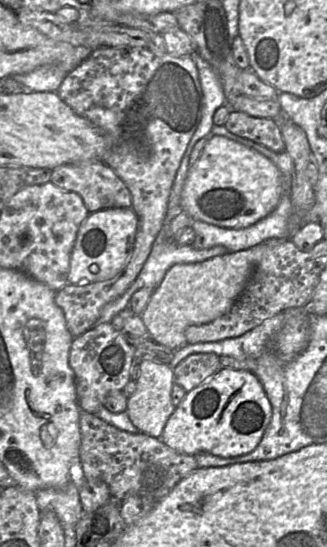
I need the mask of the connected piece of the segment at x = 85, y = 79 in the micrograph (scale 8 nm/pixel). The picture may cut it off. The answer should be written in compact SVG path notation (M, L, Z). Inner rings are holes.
M102 46L93 50L88 58L86 58L80 65L78 65L74 70L72 70L66 75L60 88L57 91L57 94L63 102L65 102L69 107L72 108L72 110L75 113L91 121L102 132L111 137L111 150L107 151L106 157L104 158L104 163L106 163L111 169L114 170L114 172L124 181L124 183L130 190L132 195L132 209L137 214L139 219L139 228L136 234L136 240L132 256L128 261L127 265L119 274L117 274L115 277L109 280L93 282L87 285L67 284L65 287L56 292L55 302L64 313L69 332L74 338L77 338L85 334L97 324L101 313L107 304L117 299L128 290L128 288L132 285L134 280L139 275L144 263L146 262L153 247L153 244L160 231L162 230L165 219L167 217L169 197L176 178L177 171L181 164L183 156L187 150L188 144L201 121L204 108L204 95L201 88L198 68L191 55L175 57L166 53L162 56L158 56L151 52L147 47L112 46Z

